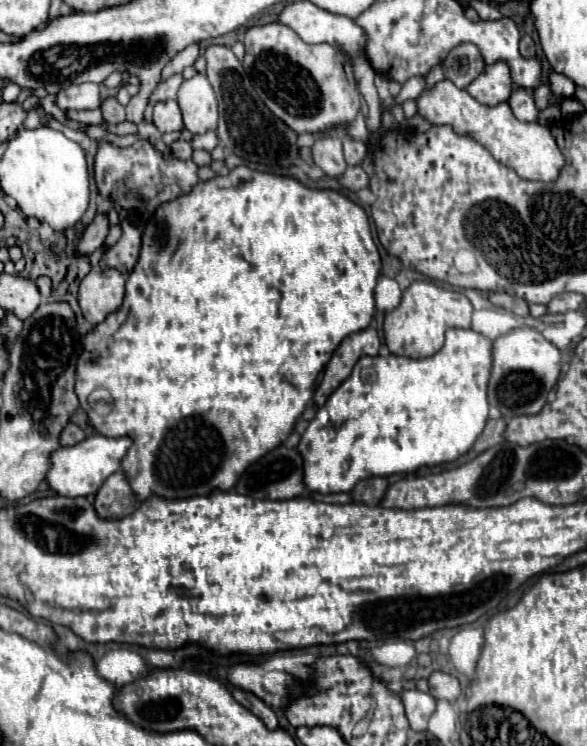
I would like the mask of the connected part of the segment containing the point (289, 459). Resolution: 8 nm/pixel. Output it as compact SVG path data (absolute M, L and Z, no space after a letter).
M276 448L268 452L260 462L254 462L248 466L248 470L240 476L236 482L234 490L244 496L252 498L268 498L268 500L288 500L296 498L304 492L304 482L302 482L302 456L296 448Z

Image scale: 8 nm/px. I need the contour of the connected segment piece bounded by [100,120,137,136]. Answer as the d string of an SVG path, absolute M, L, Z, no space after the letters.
M127 120L119 123L118 125L110 125L106 122L103 122L100 126L120 136L137 133L137 125Z

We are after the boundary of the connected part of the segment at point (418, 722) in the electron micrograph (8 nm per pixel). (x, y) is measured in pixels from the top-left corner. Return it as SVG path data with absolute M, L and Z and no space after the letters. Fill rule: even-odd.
M404 690L400 694L404 710L406 710L406 718L410 722L410 730L426 730L426 724L432 716L432 712L436 710L436 700L430 694L424 694L420 690Z

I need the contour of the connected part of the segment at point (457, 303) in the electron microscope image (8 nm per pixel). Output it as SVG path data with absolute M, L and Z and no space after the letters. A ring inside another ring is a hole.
M416 280L404 290L400 304L386 314L384 342L392 354L426 358L442 348L444 332L448 328L470 328L470 318L472 318L472 304L464 294L444 290L434 282Z

